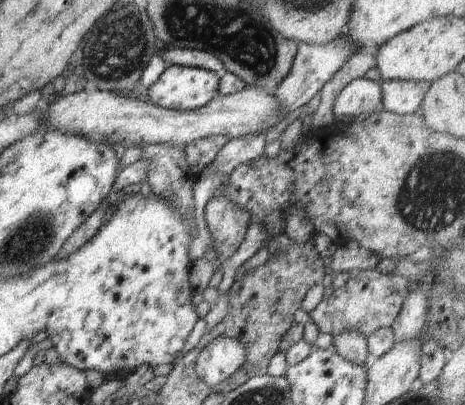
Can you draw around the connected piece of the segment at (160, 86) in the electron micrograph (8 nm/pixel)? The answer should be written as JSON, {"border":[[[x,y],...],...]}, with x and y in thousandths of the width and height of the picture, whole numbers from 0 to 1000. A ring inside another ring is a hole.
{"border":[[[363,160],[318,217],[318,240],[331,259],[359,272],[413,274],[462,242],[471,205],[473,193],[443,170]]]}

